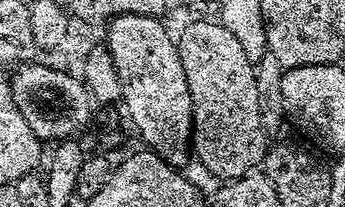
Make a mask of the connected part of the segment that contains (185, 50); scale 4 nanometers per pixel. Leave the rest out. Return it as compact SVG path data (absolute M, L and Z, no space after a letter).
M197 19L177 39L177 52L185 66L193 102L193 147L198 159L217 181L238 179L260 168L271 146L259 113L255 89L255 63L243 53L239 37L220 23Z

